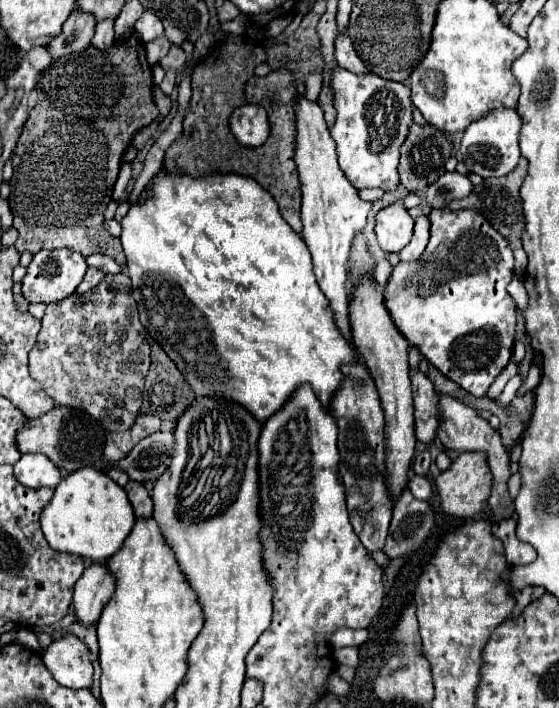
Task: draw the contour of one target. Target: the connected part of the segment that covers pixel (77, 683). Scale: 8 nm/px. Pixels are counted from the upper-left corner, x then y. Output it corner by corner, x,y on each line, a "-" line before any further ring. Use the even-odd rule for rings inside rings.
64,636
54,640
42,654
42,660
62,686
72,690
92,688
90,650
82,646
80,638

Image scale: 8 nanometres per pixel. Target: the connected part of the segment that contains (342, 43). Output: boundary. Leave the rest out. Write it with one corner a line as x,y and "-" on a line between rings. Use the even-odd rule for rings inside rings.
342,34
336,38
336,60
342,68
346,68
348,72
352,74
358,74
358,76
364,76
364,74
370,74
370,70
364,66
364,62
358,58
348,34

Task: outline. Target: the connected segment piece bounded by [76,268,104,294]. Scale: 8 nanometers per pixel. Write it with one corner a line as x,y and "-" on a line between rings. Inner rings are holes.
88,268
76,292
78,292
78,294
84,294
84,292
92,290
92,288
94,288
94,286
96,286
96,284
102,280
102,276
104,276
104,272
102,272
100,268

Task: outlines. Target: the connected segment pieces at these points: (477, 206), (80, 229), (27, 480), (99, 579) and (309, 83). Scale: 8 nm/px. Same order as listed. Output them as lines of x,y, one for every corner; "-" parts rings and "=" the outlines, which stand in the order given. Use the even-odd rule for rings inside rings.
520,158
518,166
502,176
502,178
488,178
480,184
476,184
470,192
470,196
462,198
462,200
452,200
446,204
446,210
458,210
458,208
474,208
474,210
480,210
480,214
502,234
506,236
512,244
518,244
520,238
522,238
522,230
524,230
524,218
522,218
522,198
518,194
522,182
524,182
524,176
526,176
526,170
528,170
528,162
526,158
=
128,34
126,38
120,38
114,42
114,46
110,50
98,50
94,48
92,44
88,48
84,48
82,52
76,52
76,54
70,54
70,56
60,56
56,60
50,62
48,68
44,68
38,76
38,82
36,82
36,92
38,92
38,102
36,106
30,110
30,116
28,116
28,122
26,122
26,128
14,148
14,154
12,154
12,168
14,168
14,176
10,180
10,198
8,198
8,204
10,204
10,210
12,210
12,216
14,216
14,228
18,230
18,240
16,240
16,250
22,254
22,252
32,252
36,254
38,250
42,248
74,248
74,250
80,250
82,256
90,256
90,254
96,254
96,252
102,252
102,254
108,254
112,258
116,258
118,264
126,264
124,260
124,252
122,252
122,244
120,244
120,238
116,236
110,236
106,230
104,230
104,208
106,204
112,200
112,186
118,178
118,172
120,172
120,164
122,164
122,156
126,152
126,148
130,146
132,142
132,136
136,134
136,130
148,126
156,116
158,116
158,108
152,100
152,68
150,64
146,62
146,50
144,50
144,42
136,36
136,34
=
24,454
14,464
14,476
28,488
54,488
62,480
60,470
44,454
=
92,564
90,568
86,568
82,578
74,586
72,608
76,620
82,626
94,626
100,618
104,604
112,598
114,588
114,576
104,564
=
321,73
311,74
305,80
306,97
317,102
322,89
323,76

